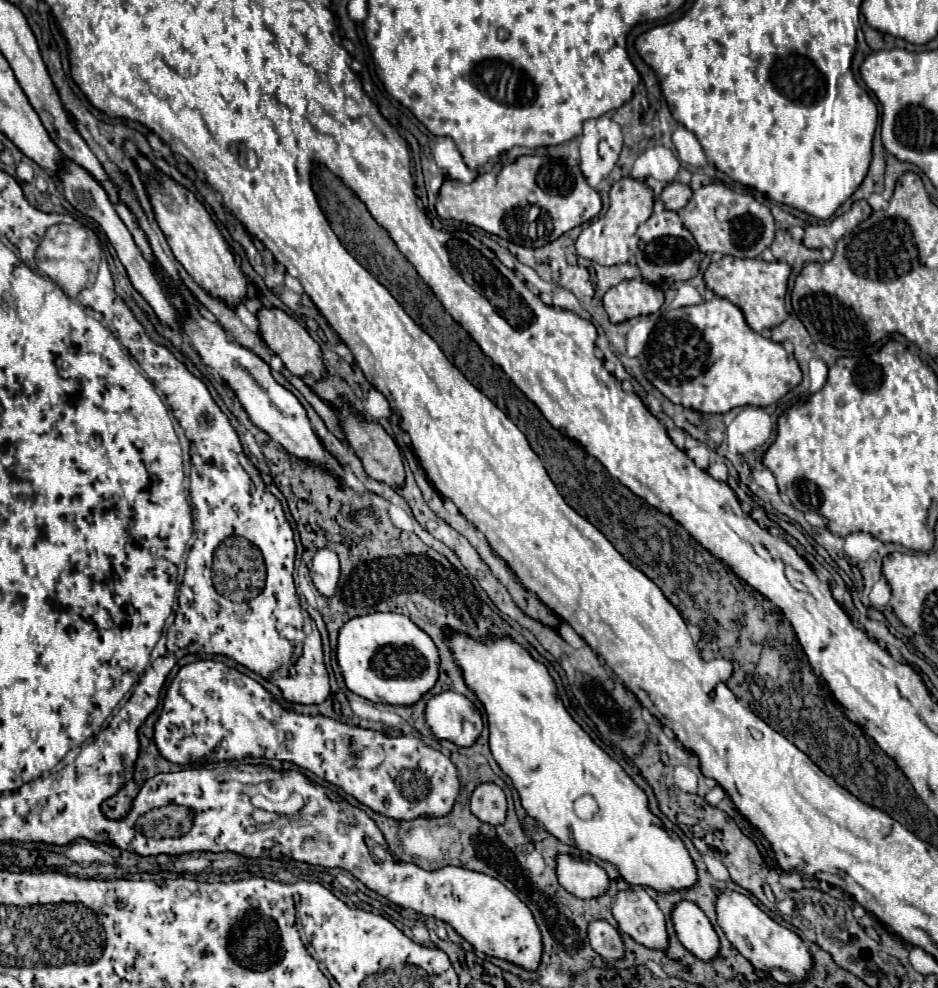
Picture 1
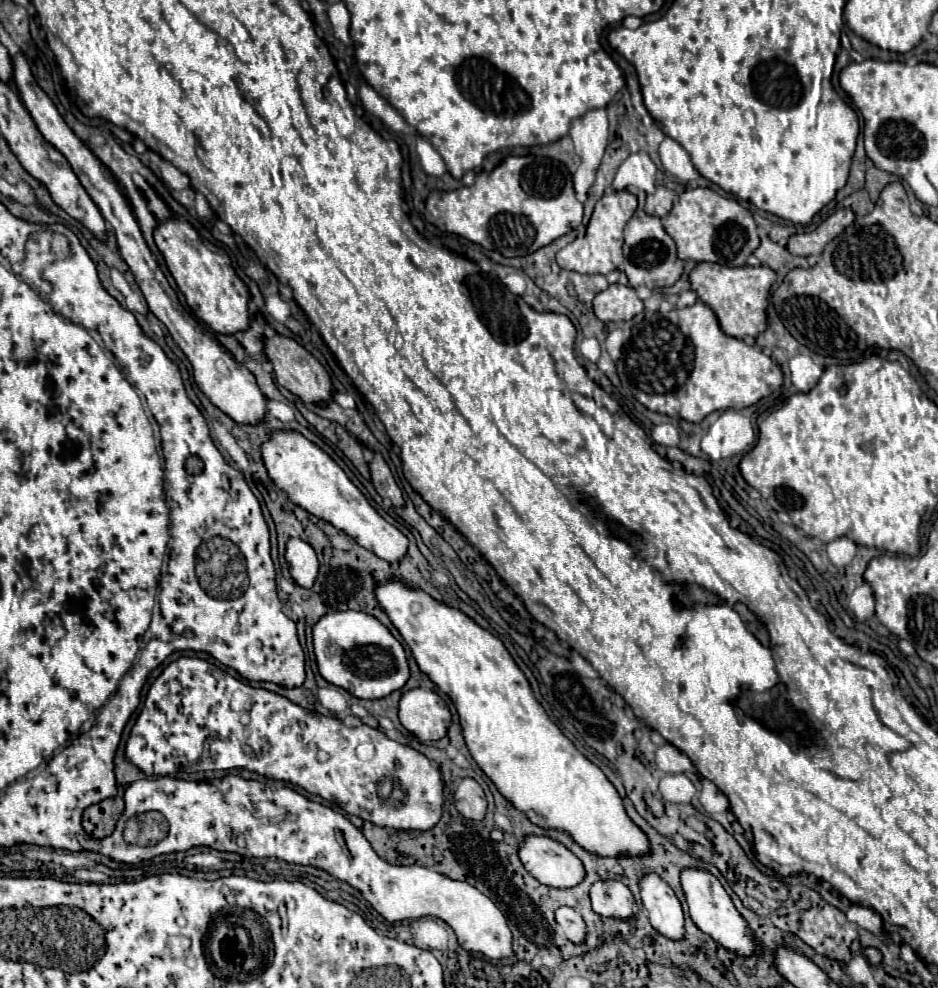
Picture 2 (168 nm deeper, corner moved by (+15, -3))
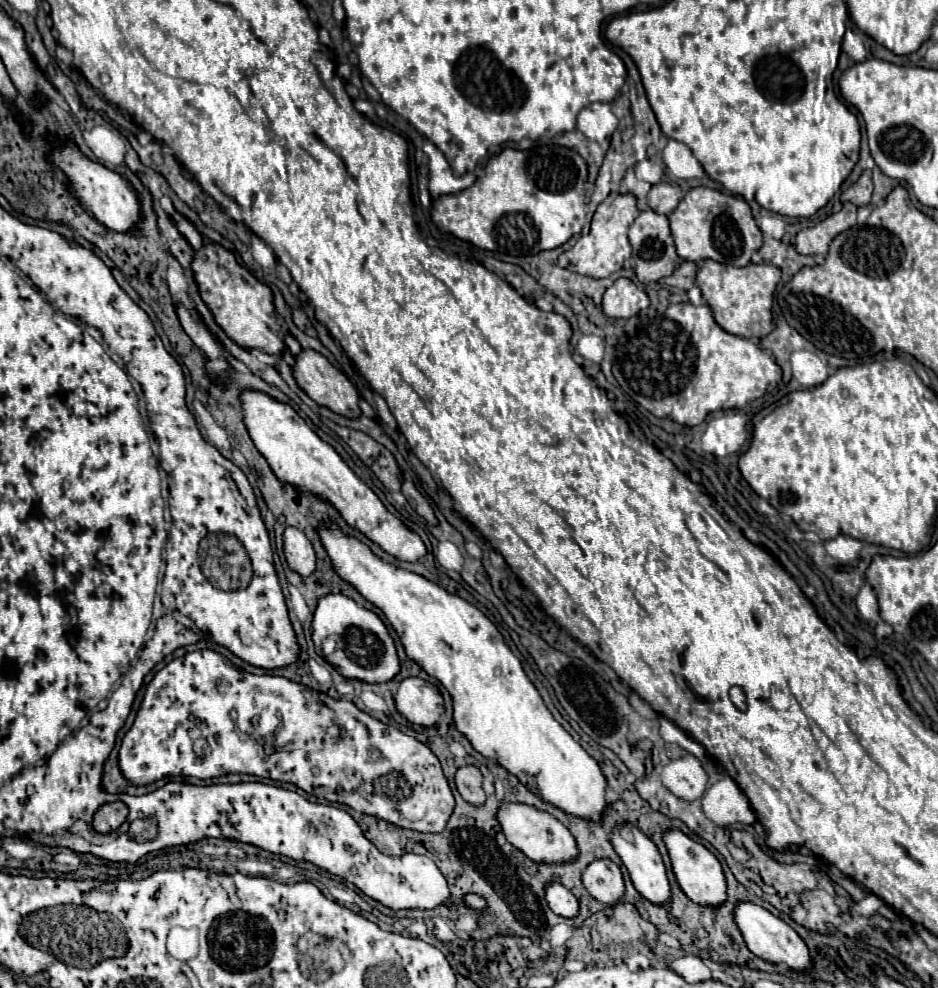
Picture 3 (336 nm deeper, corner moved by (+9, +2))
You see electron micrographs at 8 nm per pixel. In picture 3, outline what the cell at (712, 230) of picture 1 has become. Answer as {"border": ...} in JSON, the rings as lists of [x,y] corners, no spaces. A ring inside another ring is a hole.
{"border":[[[693,188],[685,194],[679,206],[669,214],[671,236],[677,246],[677,254],[683,260],[701,262],[715,260],[729,266],[747,266],[751,254],[761,248],[761,230],[757,228],[751,208],[743,198],[729,196],[711,188]]]}

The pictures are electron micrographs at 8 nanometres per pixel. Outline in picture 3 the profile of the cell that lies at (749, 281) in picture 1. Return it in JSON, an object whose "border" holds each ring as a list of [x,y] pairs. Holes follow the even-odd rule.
{"border":[[[705,260],[699,268],[695,285],[701,288],[705,302],[711,306],[715,322],[729,334],[743,338],[763,338],[773,330],[773,294],[777,282],[781,280],[781,270],[773,264],[747,264],[743,268],[719,264]]]}

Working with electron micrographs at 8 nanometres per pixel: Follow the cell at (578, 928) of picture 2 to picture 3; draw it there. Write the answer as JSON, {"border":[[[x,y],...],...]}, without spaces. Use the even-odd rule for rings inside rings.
{"border":[[[547,882],[545,884],[545,900],[549,904],[549,908],[563,916],[563,918],[573,918],[579,912],[579,904],[577,898],[571,894],[569,888],[565,888],[563,884],[557,882]]]}

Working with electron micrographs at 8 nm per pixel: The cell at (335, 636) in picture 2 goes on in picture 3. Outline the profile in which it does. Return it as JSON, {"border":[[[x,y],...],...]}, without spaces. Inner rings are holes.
{"border":[[[327,594],[317,600],[311,636],[315,652],[345,678],[357,678],[363,682],[389,682],[399,672],[397,650],[381,618],[343,594]]]}

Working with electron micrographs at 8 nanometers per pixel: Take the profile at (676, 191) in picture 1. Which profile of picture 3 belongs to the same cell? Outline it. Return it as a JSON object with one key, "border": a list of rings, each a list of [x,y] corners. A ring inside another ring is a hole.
{"border":[[[659,182],[659,184],[651,186],[647,202],[649,202],[651,210],[667,216],[667,214],[671,214],[677,208],[681,196],[683,196],[683,192],[681,192],[681,188],[677,184]]]}

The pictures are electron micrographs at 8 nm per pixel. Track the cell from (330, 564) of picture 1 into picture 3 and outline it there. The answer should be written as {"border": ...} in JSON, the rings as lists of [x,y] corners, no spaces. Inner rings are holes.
{"border":[[[293,526],[285,528],[283,552],[285,552],[285,560],[287,560],[289,568],[295,570],[297,574],[309,576],[315,570],[315,550],[301,530],[297,530]]]}

